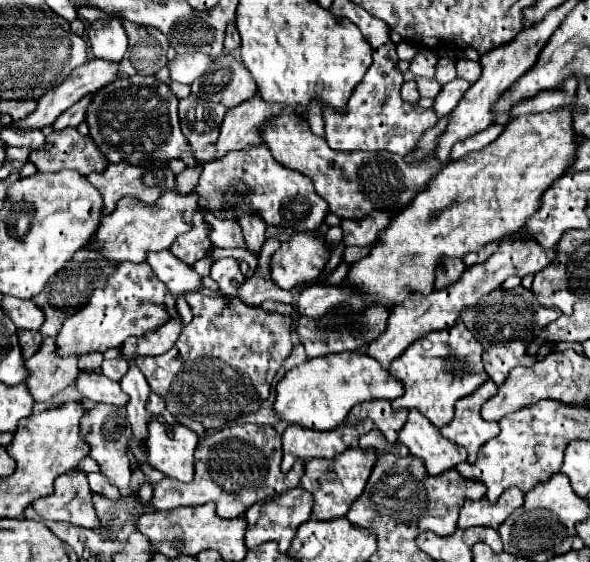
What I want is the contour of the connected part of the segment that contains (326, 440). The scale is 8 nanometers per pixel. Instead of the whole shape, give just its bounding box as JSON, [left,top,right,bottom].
[281,419,375,473]

